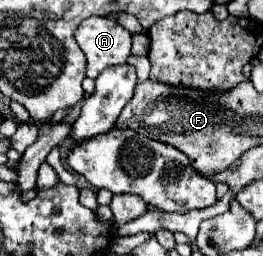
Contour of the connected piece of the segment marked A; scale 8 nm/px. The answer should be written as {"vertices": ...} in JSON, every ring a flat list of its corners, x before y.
{"vertices":[[88,17,76,29,76,41,88,59,86,75,96,79,106,67,126,63,132,35,112,17]]}

